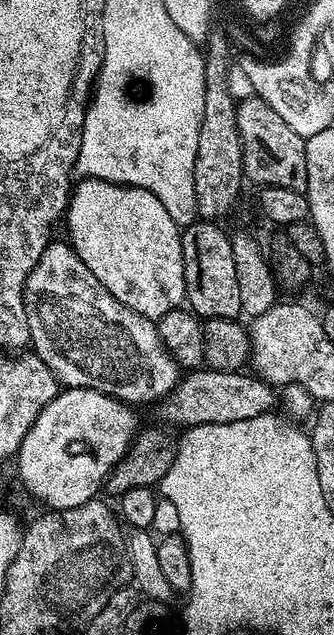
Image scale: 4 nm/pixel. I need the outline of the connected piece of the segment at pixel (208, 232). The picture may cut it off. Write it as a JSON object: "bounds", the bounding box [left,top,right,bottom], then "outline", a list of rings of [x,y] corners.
{"bounds":[180,221,241,320],"outline":[[[197,221],[183,228],[180,236],[184,254],[184,298],[201,320],[236,319],[241,314],[232,239],[220,226],[216,221]]]}

